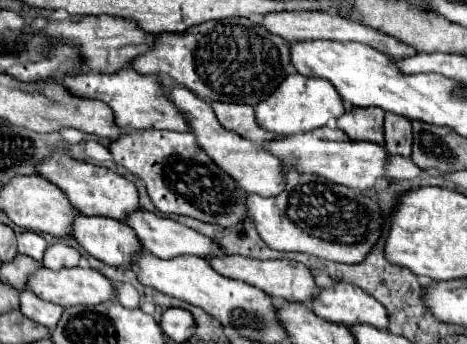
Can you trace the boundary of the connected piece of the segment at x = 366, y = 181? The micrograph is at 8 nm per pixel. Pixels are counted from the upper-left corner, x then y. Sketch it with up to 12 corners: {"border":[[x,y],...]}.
{"border":[[340,129],[266,141],[286,169],[360,191],[386,179],[386,151]]}

